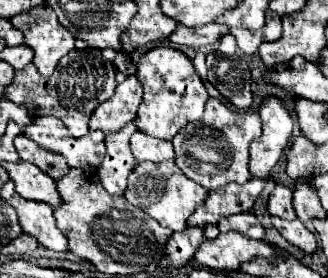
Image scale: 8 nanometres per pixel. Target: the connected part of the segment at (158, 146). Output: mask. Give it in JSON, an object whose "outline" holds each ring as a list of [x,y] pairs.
{"outline":[[[143,132],[133,134],[129,144],[137,162],[163,162],[175,158],[171,142],[153,136],[143,136]]]}

